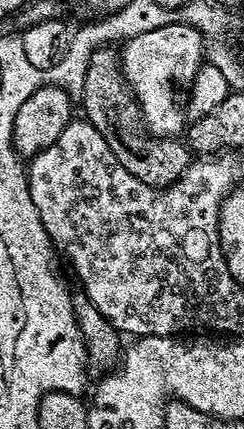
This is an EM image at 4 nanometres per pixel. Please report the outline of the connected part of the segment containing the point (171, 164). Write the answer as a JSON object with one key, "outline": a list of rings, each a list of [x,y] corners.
{"outline":[[[104,47],[91,55],[86,87],[79,105],[85,108],[84,120],[91,122],[95,131],[107,139],[107,147],[115,151],[115,159],[119,159],[119,163],[123,163],[135,179],[143,179],[143,183],[154,187],[164,187],[175,183],[183,171],[187,171],[191,150],[186,142],[177,137],[155,137],[145,128],[133,89],[125,82],[125,72],[121,70],[121,59],[116,48]]]}

